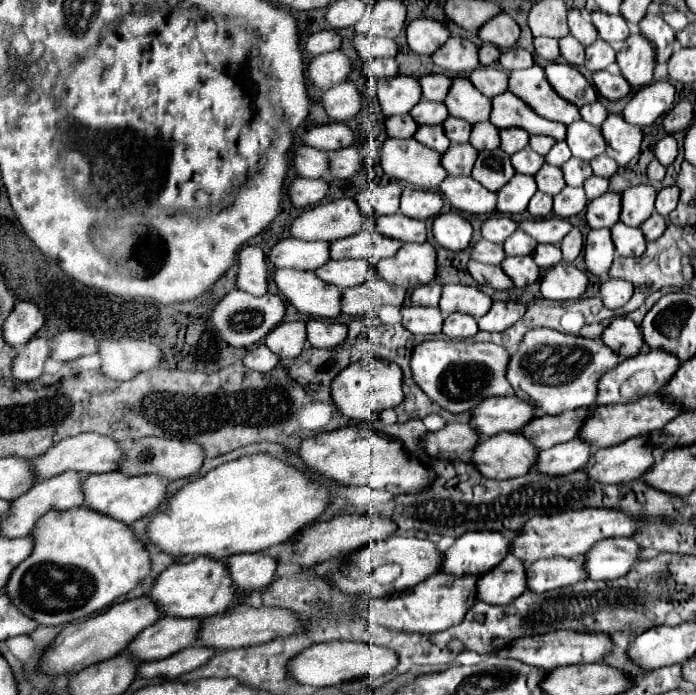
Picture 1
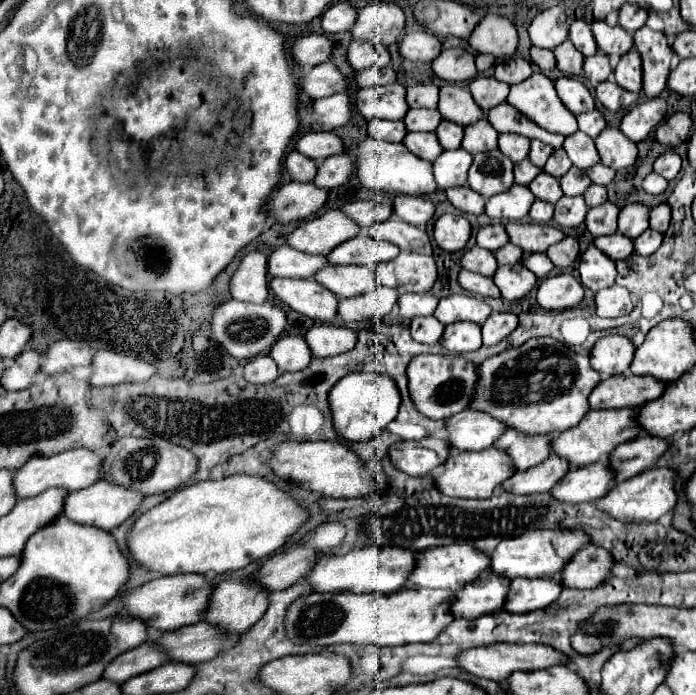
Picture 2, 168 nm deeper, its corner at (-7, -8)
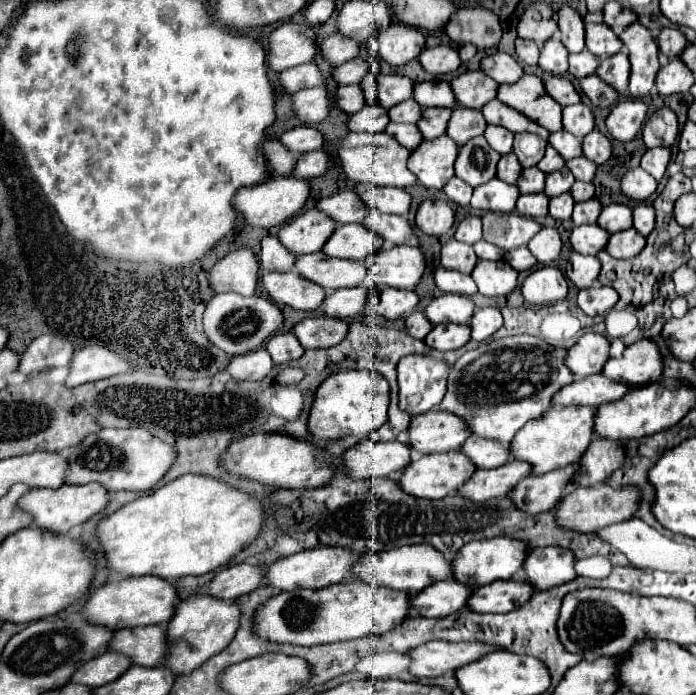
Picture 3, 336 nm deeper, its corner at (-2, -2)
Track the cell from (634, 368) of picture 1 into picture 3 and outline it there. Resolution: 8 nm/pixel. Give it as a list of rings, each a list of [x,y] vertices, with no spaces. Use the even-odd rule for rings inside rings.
[[[602,374],[574,380],[566,384],[558,394],[554,394],[554,406],[600,406],[606,402],[614,402],[628,392],[628,386],[620,382],[608,380]]]

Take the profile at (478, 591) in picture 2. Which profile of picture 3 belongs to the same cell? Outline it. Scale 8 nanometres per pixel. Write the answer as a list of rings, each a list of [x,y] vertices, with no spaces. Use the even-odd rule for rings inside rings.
[[[442,580],[416,596],[410,596],[410,616],[418,614],[424,618],[444,618],[456,610],[462,610],[474,588],[456,580]]]

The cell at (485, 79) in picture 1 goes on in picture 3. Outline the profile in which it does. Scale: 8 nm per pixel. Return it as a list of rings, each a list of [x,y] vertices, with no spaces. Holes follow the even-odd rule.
[[[480,70],[460,74],[458,78],[454,78],[450,82],[450,86],[452,86],[454,98],[460,106],[476,108],[476,110],[482,108],[486,102],[494,100],[496,88],[498,88],[498,84],[490,76],[482,74]]]

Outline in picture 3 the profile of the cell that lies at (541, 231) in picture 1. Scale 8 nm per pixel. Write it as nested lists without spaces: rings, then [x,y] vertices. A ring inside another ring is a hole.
[[[486,212],[482,216],[482,238],[504,252],[526,246],[534,234],[538,234],[542,226],[526,216],[516,212],[500,214],[500,212]]]

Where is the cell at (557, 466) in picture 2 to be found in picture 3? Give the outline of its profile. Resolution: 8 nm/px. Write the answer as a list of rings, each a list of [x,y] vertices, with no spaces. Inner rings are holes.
[[[510,460],[504,466],[490,468],[490,470],[476,470],[458,490],[460,498],[470,498],[470,502],[486,502],[490,498],[506,496],[524,476],[528,476],[528,464],[522,460]]]

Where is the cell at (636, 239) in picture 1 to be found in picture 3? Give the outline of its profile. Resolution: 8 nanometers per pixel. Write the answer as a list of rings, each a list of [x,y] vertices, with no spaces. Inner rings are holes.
[[[598,224],[574,226],[570,232],[570,244],[572,244],[574,252],[578,252],[578,254],[596,256],[600,250],[606,248],[606,242],[608,242],[608,234]]]

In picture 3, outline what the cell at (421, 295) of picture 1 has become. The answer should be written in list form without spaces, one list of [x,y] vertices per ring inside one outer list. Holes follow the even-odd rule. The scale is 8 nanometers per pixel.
[[[382,286],[378,288],[378,298],[372,298],[372,290],[376,288],[370,288],[370,294],[368,294],[368,306],[378,314],[378,316],[384,316],[388,320],[398,320],[398,318],[404,318],[408,314],[414,312],[416,304],[418,304],[418,294],[414,290],[394,290],[394,288],[388,288],[388,286]]]

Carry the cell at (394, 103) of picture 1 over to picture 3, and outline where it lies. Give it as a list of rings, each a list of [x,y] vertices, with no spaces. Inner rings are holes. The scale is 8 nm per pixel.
[[[338,86],[336,88],[336,106],[348,116],[362,110],[364,104],[366,100],[364,100],[362,86]]]

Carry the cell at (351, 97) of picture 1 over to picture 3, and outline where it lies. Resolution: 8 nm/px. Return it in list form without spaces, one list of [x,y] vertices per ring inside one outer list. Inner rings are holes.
[[[324,86],[300,90],[292,96],[292,106],[296,116],[306,124],[322,122],[330,112],[330,100]]]

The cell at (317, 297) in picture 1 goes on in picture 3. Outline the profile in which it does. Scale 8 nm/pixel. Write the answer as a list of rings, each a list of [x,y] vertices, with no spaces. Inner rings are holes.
[[[264,272],[262,284],[270,298],[296,310],[312,312],[324,302],[324,288],[302,278],[298,272]]]

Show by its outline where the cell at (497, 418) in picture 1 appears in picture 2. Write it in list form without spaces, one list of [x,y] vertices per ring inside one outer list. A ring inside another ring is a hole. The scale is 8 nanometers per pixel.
[[[465,410],[459,416],[447,418],[447,426],[451,428],[449,442],[455,450],[485,450],[491,448],[499,436],[507,430],[501,420],[487,416],[487,412]]]

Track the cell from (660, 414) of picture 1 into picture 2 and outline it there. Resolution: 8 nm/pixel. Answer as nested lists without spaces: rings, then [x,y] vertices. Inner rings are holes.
[[[623,408],[623,410],[589,410],[587,416],[575,426],[575,428],[569,428],[567,432],[561,432],[551,448],[553,448],[553,454],[557,456],[563,456],[569,460],[571,468],[577,468],[577,466],[587,466],[587,464],[593,464],[593,462],[599,462],[599,460],[607,460],[607,456],[611,456],[611,452],[619,446],[619,444],[625,444],[625,440],[635,440],[643,430],[637,422],[639,418],[639,412],[633,408]]]

